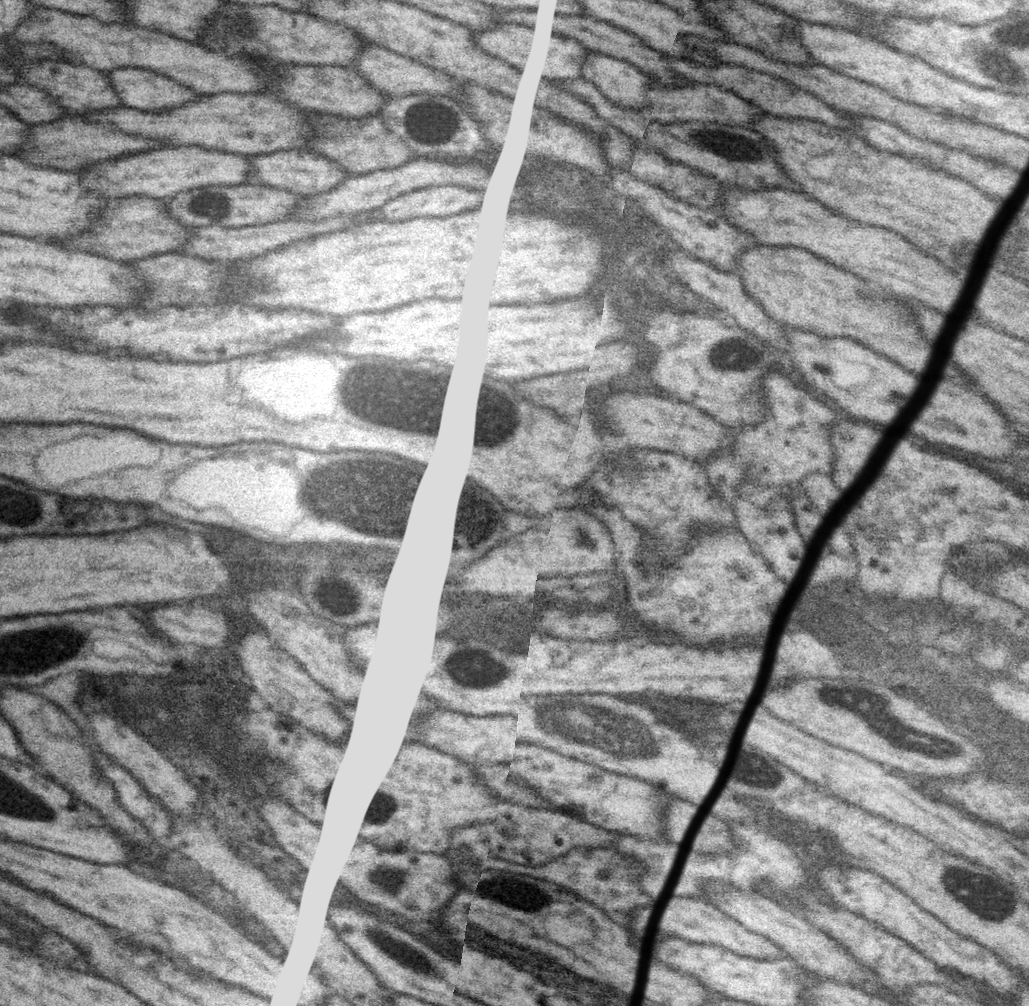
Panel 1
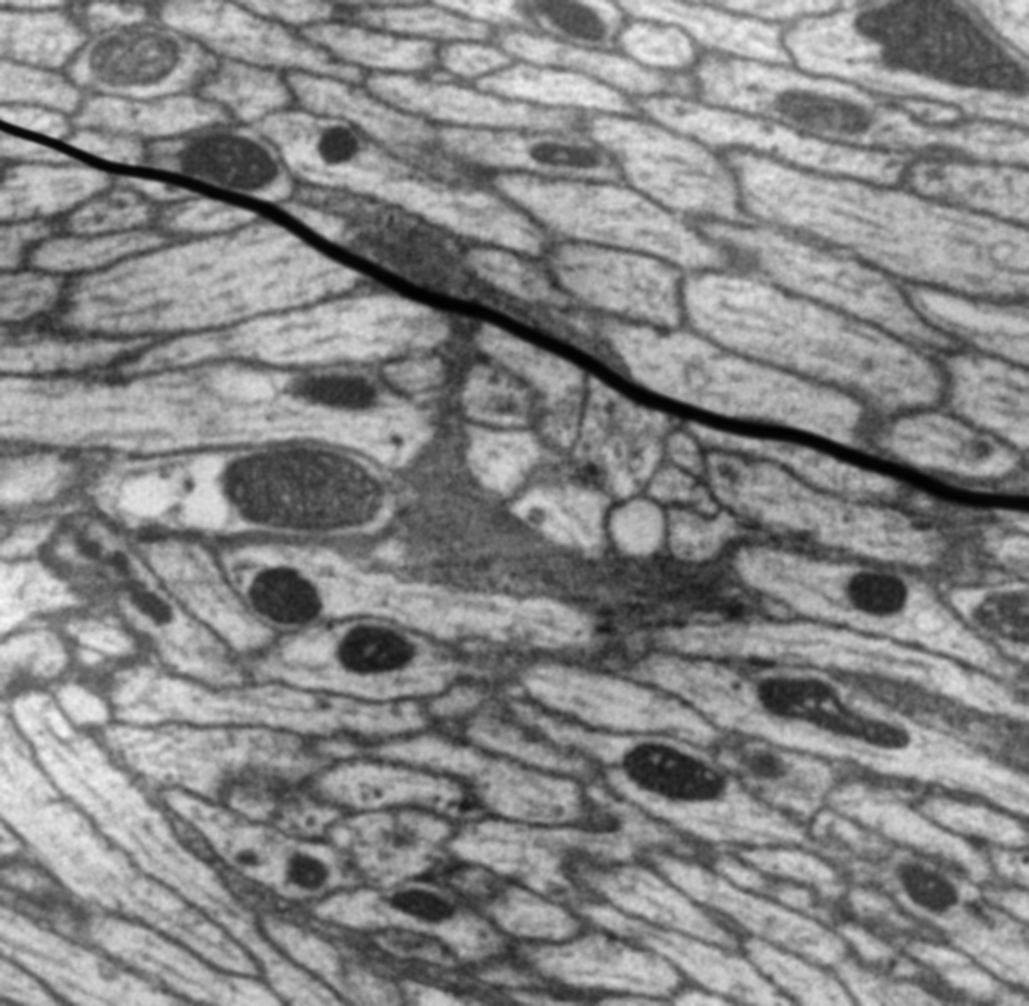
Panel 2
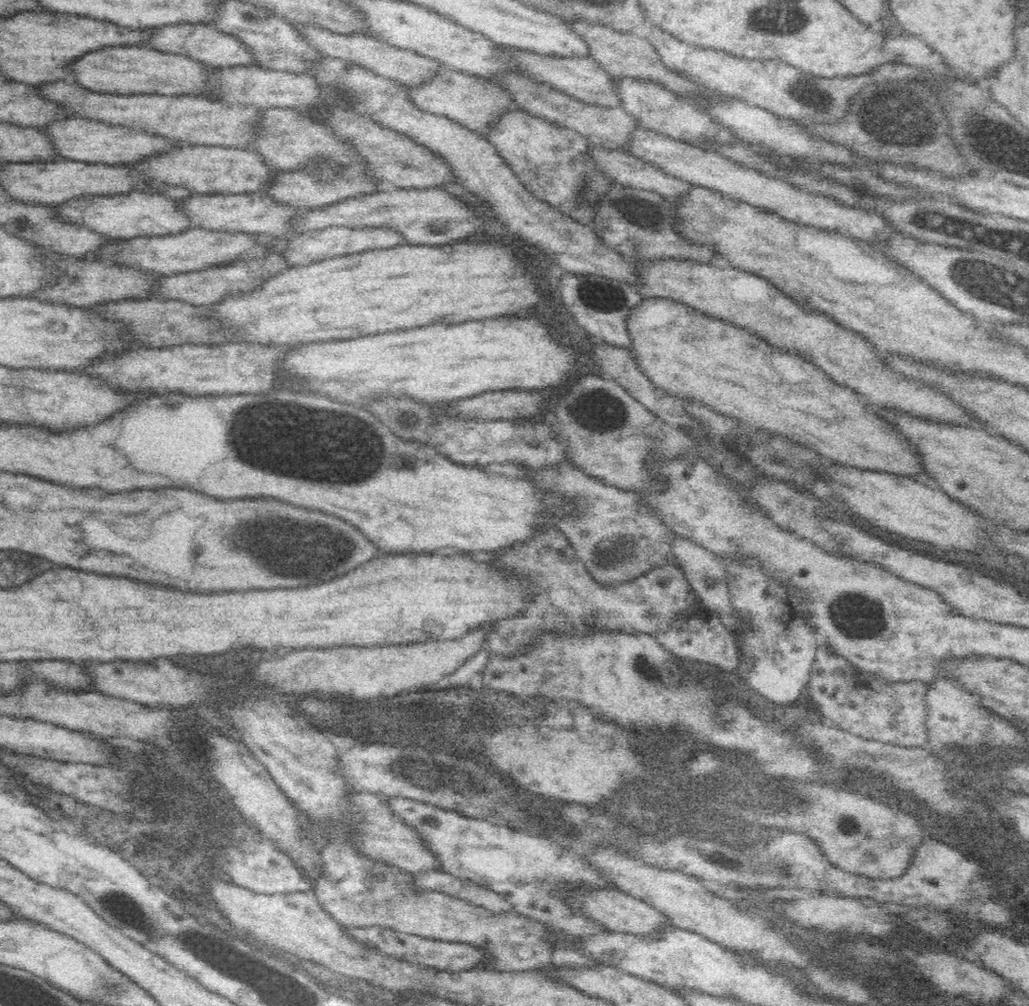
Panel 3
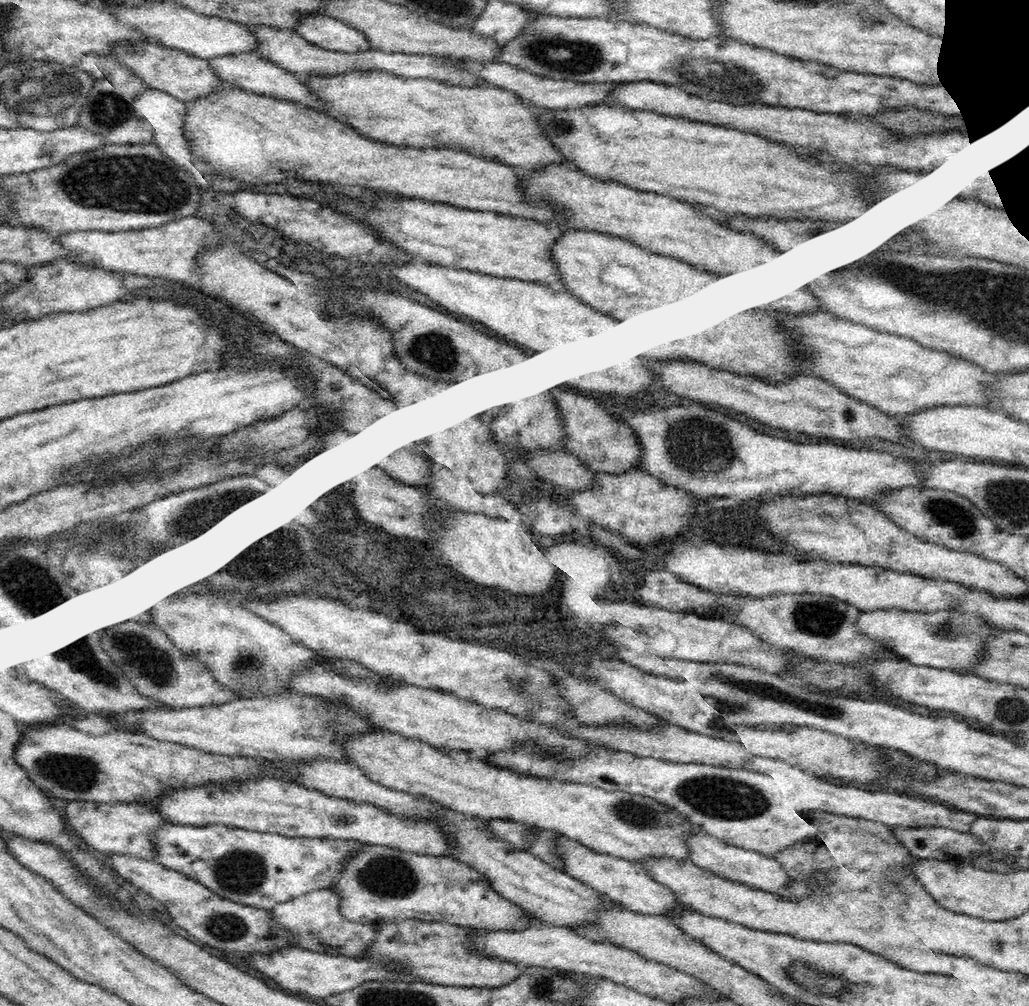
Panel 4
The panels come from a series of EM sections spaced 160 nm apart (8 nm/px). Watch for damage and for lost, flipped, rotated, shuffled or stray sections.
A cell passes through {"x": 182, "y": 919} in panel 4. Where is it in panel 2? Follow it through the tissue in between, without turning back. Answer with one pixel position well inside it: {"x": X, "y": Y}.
{"x": 306, "y": 872}

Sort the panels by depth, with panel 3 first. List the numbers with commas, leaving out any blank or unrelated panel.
3, 1, 2, 4

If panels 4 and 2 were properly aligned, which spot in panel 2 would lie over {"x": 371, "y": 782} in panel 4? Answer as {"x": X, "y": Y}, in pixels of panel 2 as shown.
{"x": 391, "y": 712}

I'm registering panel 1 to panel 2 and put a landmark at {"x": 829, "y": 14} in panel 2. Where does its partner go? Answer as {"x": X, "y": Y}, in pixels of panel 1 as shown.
{"x": 967, "y": 21}

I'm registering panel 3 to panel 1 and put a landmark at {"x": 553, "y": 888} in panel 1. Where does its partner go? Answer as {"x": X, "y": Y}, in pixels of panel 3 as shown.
{"x": 402, "y": 937}

